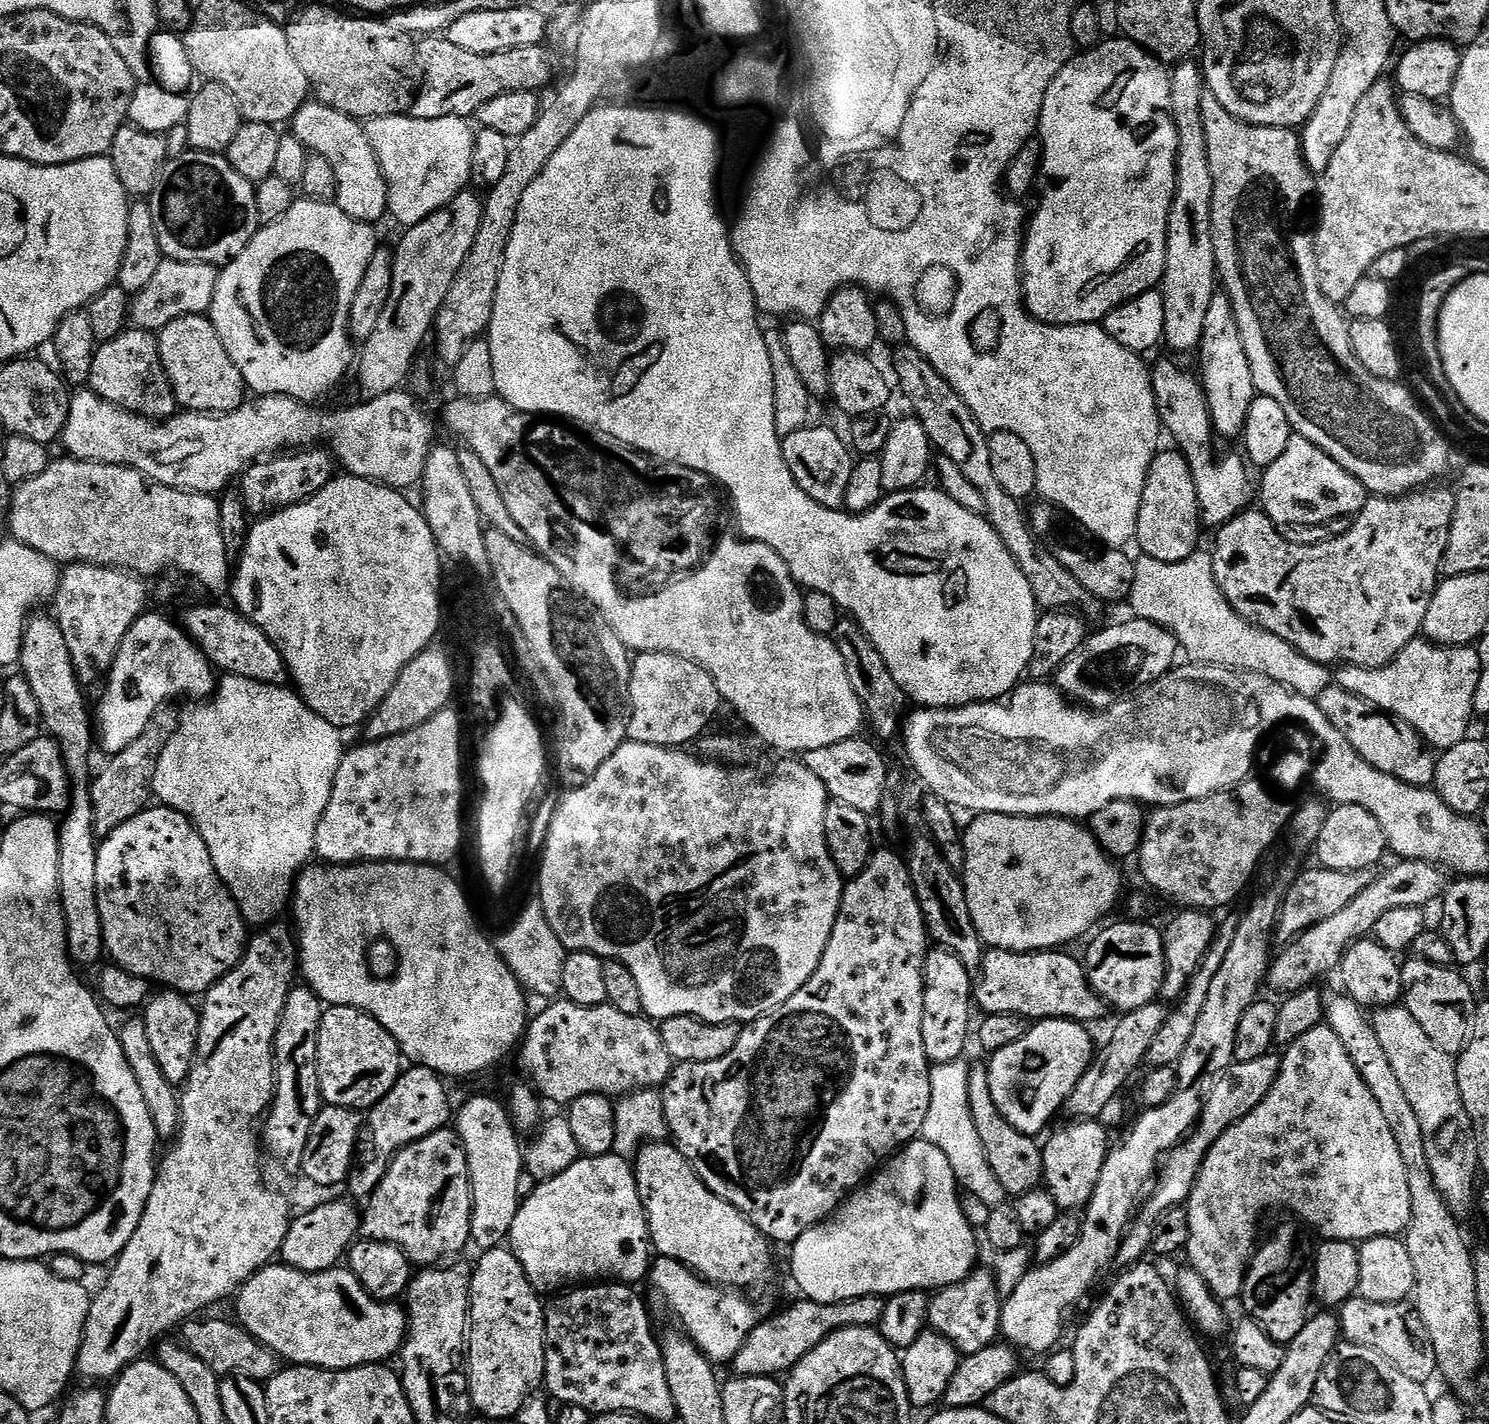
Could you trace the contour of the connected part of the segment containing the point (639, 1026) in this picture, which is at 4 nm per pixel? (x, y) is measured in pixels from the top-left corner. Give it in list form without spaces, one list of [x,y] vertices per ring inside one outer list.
[[[567,998],[549,1003],[548,1008],[542,1010],[542,1014],[529,1019],[528,1031],[518,1045],[519,1056],[520,1068],[529,1076],[527,1079],[531,1087],[543,1099],[545,1096],[550,1103],[561,1106],[570,1105],[586,1094],[619,1098],[629,1096],[632,1092],[659,1089],[671,1076],[674,1067],[660,1029],[649,1017],[643,1014],[622,1014],[622,1010],[614,1010],[614,1006],[609,1003],[578,1006]]]

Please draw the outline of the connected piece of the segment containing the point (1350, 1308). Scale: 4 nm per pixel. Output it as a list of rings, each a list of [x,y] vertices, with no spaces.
[[[1356,1294],[1351,1300],[1339,1305],[1338,1319],[1343,1339],[1347,1343],[1378,1350],[1378,1354],[1390,1358],[1390,1362],[1394,1362],[1394,1366],[1398,1366],[1406,1378],[1424,1384],[1432,1375],[1437,1375],[1434,1342],[1430,1342],[1430,1334],[1426,1334],[1426,1326],[1422,1326],[1422,1318],[1411,1303],[1370,1302]]]

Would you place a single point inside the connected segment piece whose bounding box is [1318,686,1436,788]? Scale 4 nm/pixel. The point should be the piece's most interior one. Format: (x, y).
(1391, 745)

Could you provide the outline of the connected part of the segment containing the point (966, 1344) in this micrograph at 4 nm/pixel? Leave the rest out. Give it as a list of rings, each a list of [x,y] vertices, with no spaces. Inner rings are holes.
[[[974,1270],[962,1282],[939,1289],[929,1299],[927,1327],[947,1338],[961,1357],[978,1354],[978,1350],[986,1350],[997,1343],[1001,1335],[1001,1307],[1002,1295],[992,1272]]]

